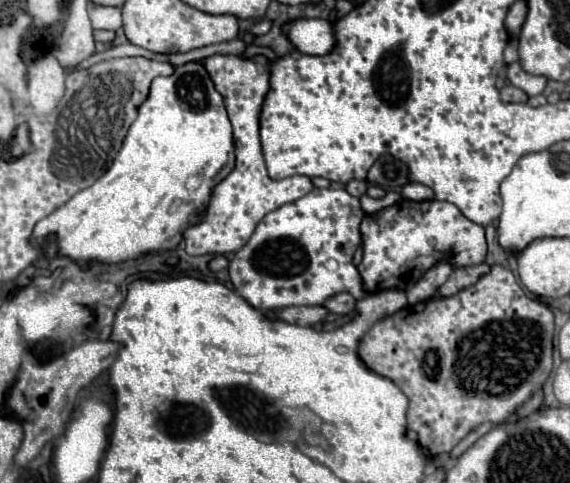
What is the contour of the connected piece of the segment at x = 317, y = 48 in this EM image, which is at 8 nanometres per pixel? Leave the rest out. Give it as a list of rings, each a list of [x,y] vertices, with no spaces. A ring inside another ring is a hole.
[[[296,18],[282,26],[282,32],[302,54],[324,56],[332,52],[336,44],[334,26],[322,18]]]

